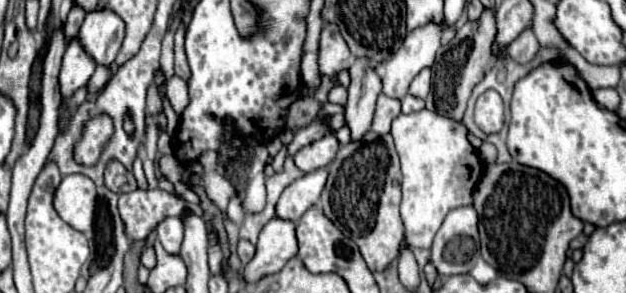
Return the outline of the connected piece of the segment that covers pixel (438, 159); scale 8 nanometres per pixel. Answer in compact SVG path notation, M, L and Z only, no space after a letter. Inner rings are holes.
M437 112L399 114L393 120L391 136L395 138L403 170L401 218L405 224L405 242L411 248L431 248L447 212L473 202L471 194L483 174L483 164L467 140L467 128Z

